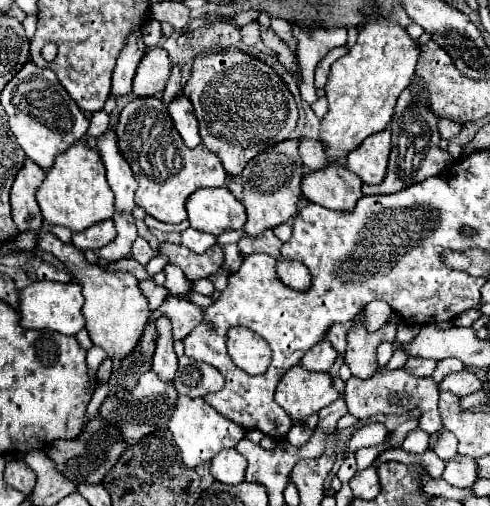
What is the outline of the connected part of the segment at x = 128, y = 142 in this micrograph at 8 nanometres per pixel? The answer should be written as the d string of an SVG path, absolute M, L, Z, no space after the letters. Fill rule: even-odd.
M156 97L128 103L120 113L116 135L120 151L138 181L136 205L162 223L182 223L186 219L184 203L196 189L222 187L226 183L226 171L218 157L202 143L196 149L188 149L170 121L166 105Z

